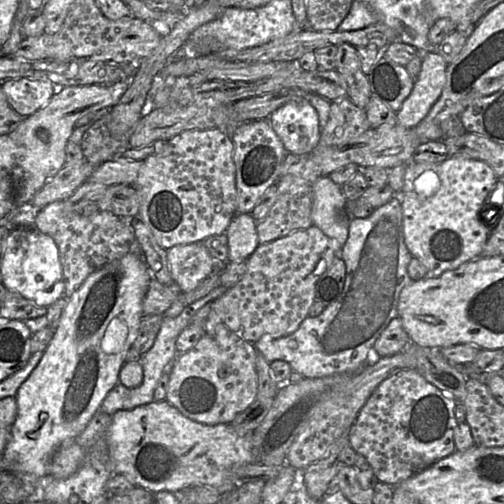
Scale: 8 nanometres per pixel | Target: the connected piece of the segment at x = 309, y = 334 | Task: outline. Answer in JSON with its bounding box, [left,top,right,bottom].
[253,195,412,378]

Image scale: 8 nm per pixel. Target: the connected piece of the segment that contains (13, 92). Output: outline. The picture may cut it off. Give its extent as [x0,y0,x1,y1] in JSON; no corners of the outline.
[1,77,57,117]

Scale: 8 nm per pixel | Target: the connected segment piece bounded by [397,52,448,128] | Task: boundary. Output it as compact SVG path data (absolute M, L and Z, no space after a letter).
M436 52L422 53L422 66L410 95L397 112L397 123L413 128L440 98L447 79L446 61Z

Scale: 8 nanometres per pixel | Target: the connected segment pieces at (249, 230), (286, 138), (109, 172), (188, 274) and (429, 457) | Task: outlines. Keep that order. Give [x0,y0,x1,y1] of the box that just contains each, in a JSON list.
[[227,213,259,262],[268,98,319,154],[87,155,143,185],[166,242,215,293],[348,369,457,486]]

